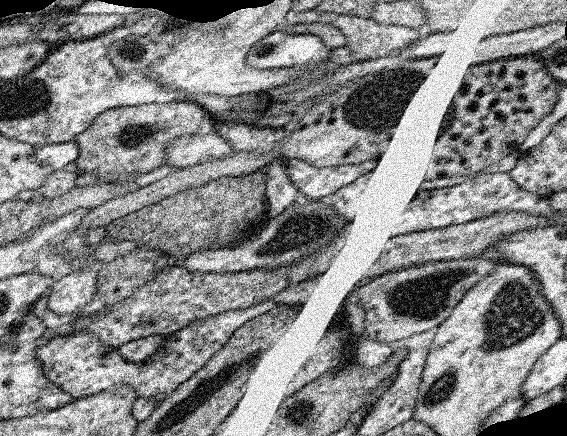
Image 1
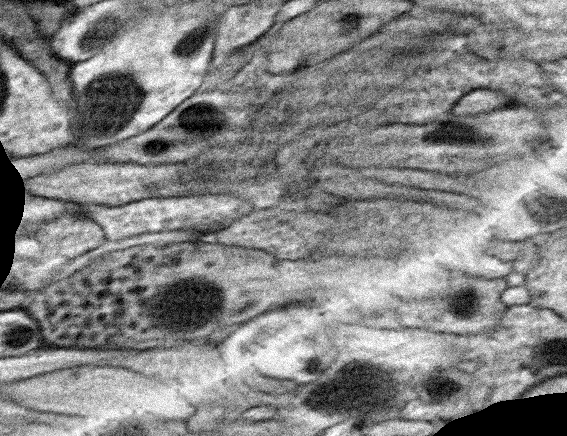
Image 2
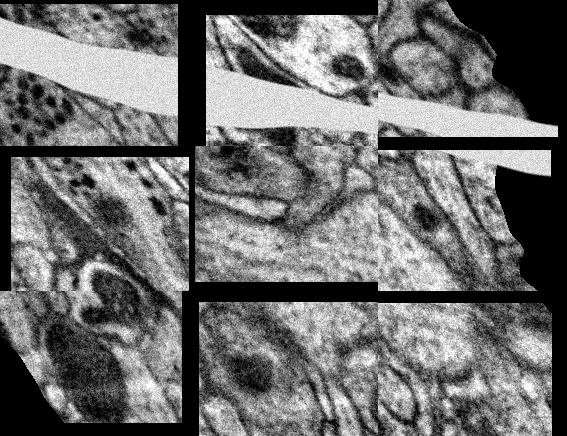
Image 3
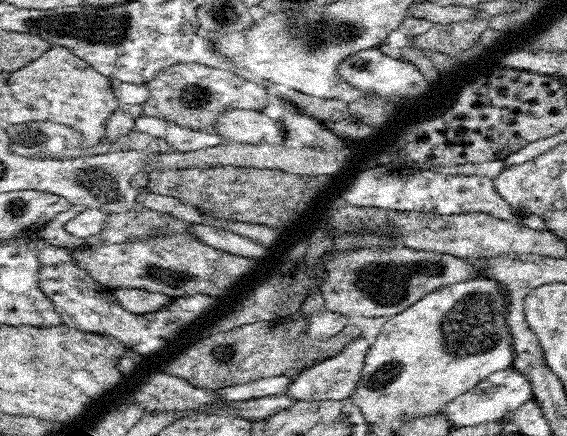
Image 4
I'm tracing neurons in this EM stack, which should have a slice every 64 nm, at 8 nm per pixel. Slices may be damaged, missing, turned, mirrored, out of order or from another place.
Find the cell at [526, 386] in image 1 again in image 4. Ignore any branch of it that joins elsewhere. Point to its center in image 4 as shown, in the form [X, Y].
[495, 399]

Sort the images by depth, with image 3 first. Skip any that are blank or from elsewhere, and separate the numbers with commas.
3, 2, 4, 1

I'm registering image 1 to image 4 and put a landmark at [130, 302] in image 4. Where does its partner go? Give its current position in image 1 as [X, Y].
[128, 355]

